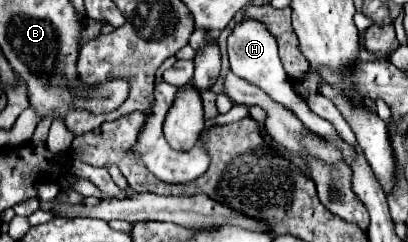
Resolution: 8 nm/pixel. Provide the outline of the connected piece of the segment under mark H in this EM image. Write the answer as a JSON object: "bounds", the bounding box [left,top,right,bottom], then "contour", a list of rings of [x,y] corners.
{"bounds":[227,18,353,166],"contour":[[[245,18],[245,20],[241,20],[239,24],[235,24],[235,28],[231,30],[231,34],[229,34],[229,38],[227,38],[227,52],[229,52],[231,70],[233,70],[239,78],[245,78],[247,82],[259,86],[259,88],[265,90],[273,100],[277,100],[277,102],[285,104],[287,108],[291,108],[293,112],[297,112],[299,118],[301,118],[313,132],[329,138],[331,142],[333,142],[333,138],[335,138],[335,144],[339,144],[339,148],[343,150],[345,162],[347,162],[349,166],[353,164],[353,154],[351,154],[353,150],[349,150],[349,144],[345,144],[345,140],[339,138],[339,134],[335,132],[335,128],[333,128],[327,120],[323,120],[323,118],[319,118],[317,114],[313,114],[313,112],[309,110],[307,102],[293,92],[293,86],[291,86],[287,74],[285,74],[283,66],[281,66],[279,56],[277,56],[277,42],[275,42],[273,34],[269,32],[269,28],[267,28],[263,22],[253,20],[253,18]]]}

